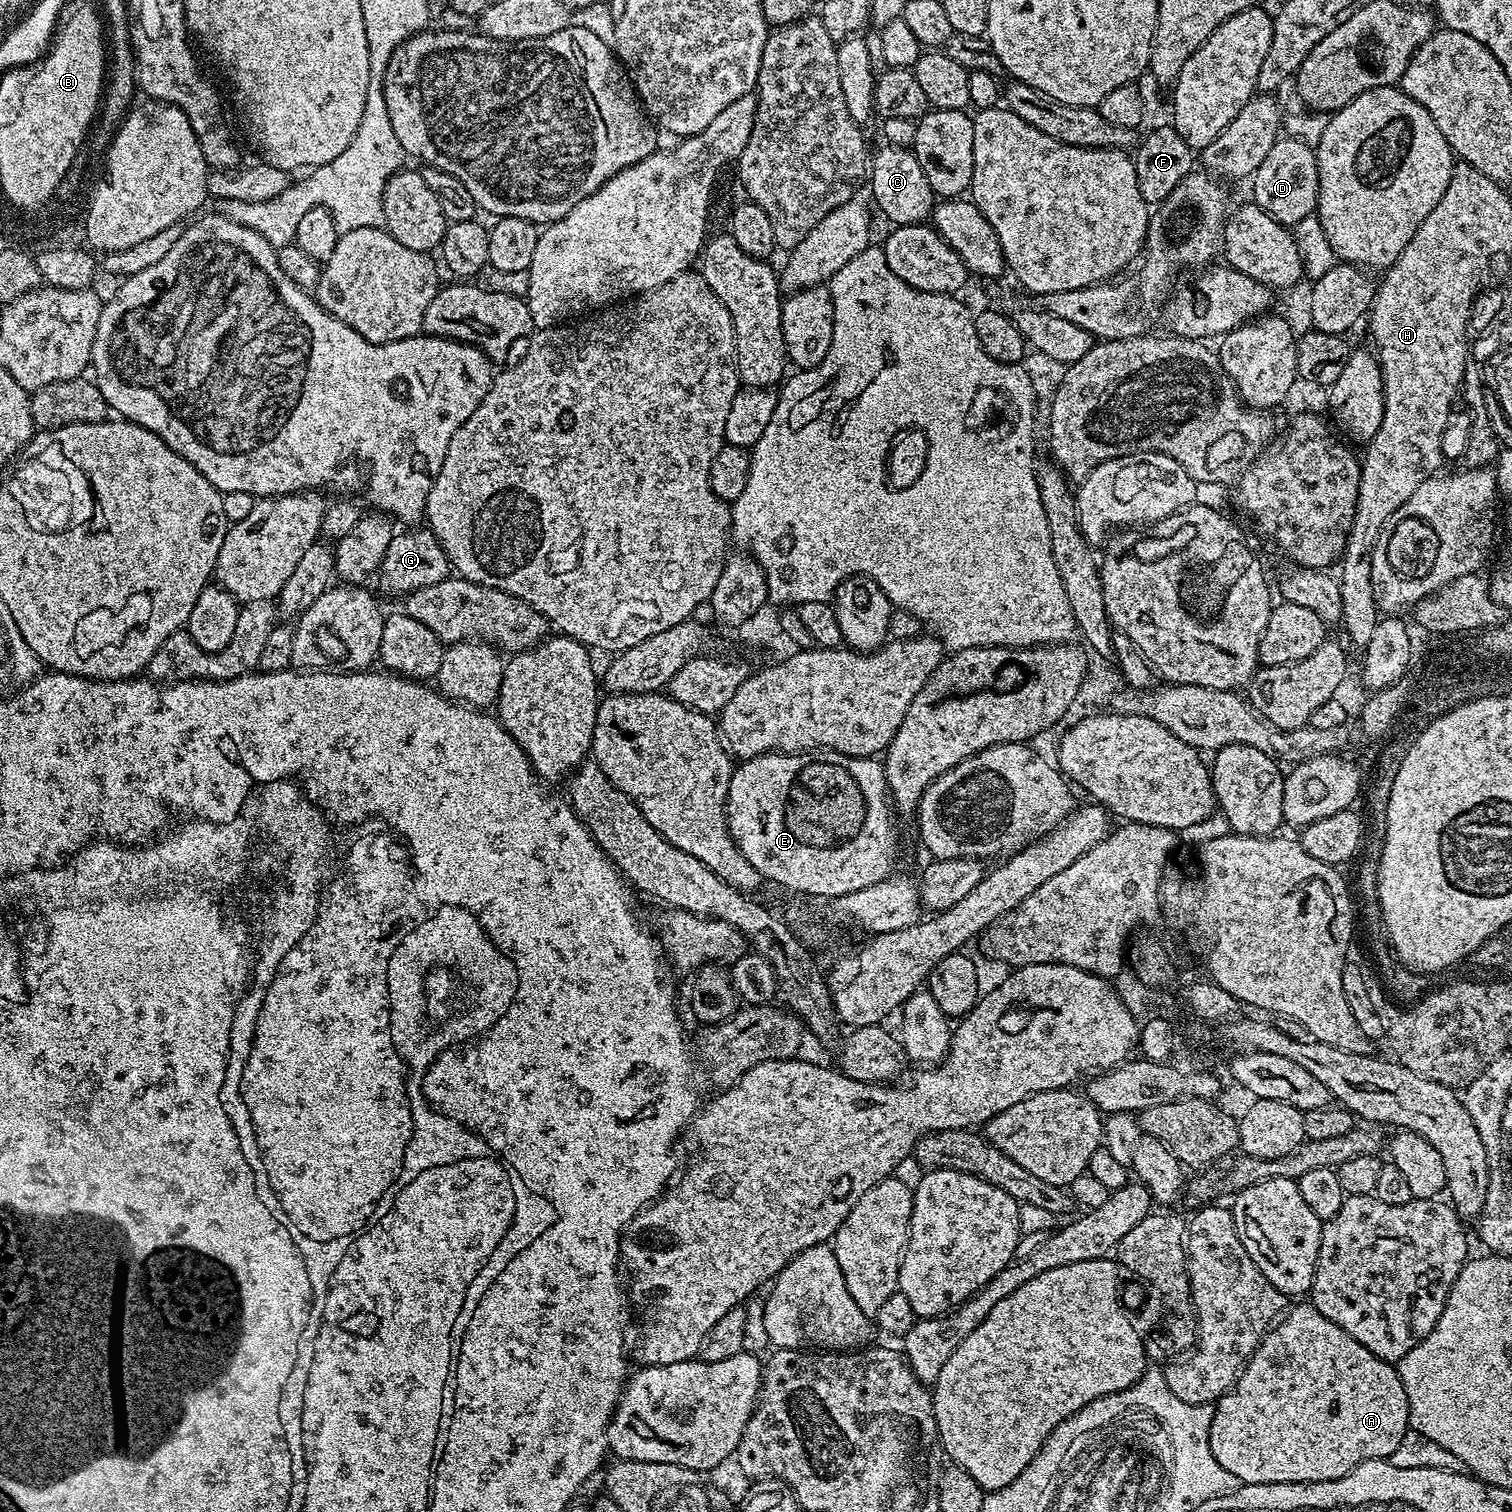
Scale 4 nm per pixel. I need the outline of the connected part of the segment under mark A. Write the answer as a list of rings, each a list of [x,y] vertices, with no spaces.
[[[1310,1302],[1293,1304],[1296,1305],[1287,1309],[1283,1319],[1269,1328],[1268,1333],[1264,1335],[1264,1341],[1254,1350],[1254,1354],[1237,1376],[1235,1384],[1215,1401],[1212,1409],[1210,1450],[1214,1458],[1218,1458],[1218,1466],[1222,1466],[1222,1470],[1230,1470],[1230,1474],[1234,1474],[1234,1478],[1238,1478],[1241,1485],[1313,1484],[1323,1480],[1337,1480],[1350,1474],[1350,1470],[1354,1470],[1362,1462],[1389,1458],[1410,1430],[1406,1390],[1400,1381],[1399,1371],[1389,1361],[1370,1354],[1370,1350],[1366,1350],[1366,1346],[1362,1346],[1358,1338],[1350,1338],[1350,1334],[1346,1334],[1342,1326],[1334,1326],[1334,1322],[1330,1322],[1330,1318],[1326,1318],[1326,1314],[1322,1314]]]

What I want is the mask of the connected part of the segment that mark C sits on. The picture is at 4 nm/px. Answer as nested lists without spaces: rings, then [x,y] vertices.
[[[883,146],[871,153],[870,184],[872,180],[872,200],[876,203],[875,211],[889,220],[889,225],[922,224],[931,217],[932,209],[938,203],[938,197],[932,191],[930,182],[926,182],[926,174],[922,174],[922,166],[918,158],[907,147]]]

